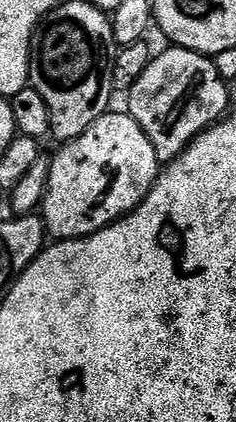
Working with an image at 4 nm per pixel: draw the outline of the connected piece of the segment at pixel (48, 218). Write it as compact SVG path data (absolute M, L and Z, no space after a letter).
M129 113L103 115L81 137L62 144L59 152L51 159L51 168L47 171L47 192L43 195L43 211L41 218L48 236L56 240L84 239L87 235L105 229L128 215L153 189L159 178L161 164L153 145L149 145L149 137L137 125L137 121Z

